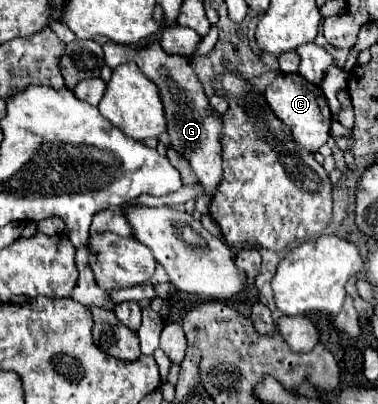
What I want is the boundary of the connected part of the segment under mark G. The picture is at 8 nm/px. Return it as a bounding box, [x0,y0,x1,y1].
[104,42,220,196]

